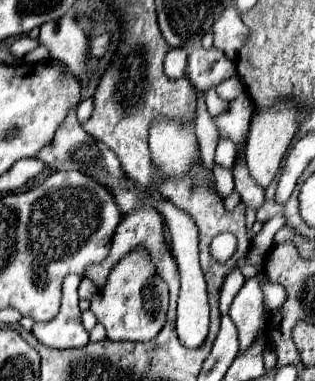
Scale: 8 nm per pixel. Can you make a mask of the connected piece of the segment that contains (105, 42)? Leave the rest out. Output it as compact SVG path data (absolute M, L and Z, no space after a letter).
M104 33L104 35L94 37L94 39L90 41L90 55L92 55L92 57L96 57L96 59L104 57L104 55L106 55L106 51L108 51L110 41L112 41L112 35L110 35L110 33Z

